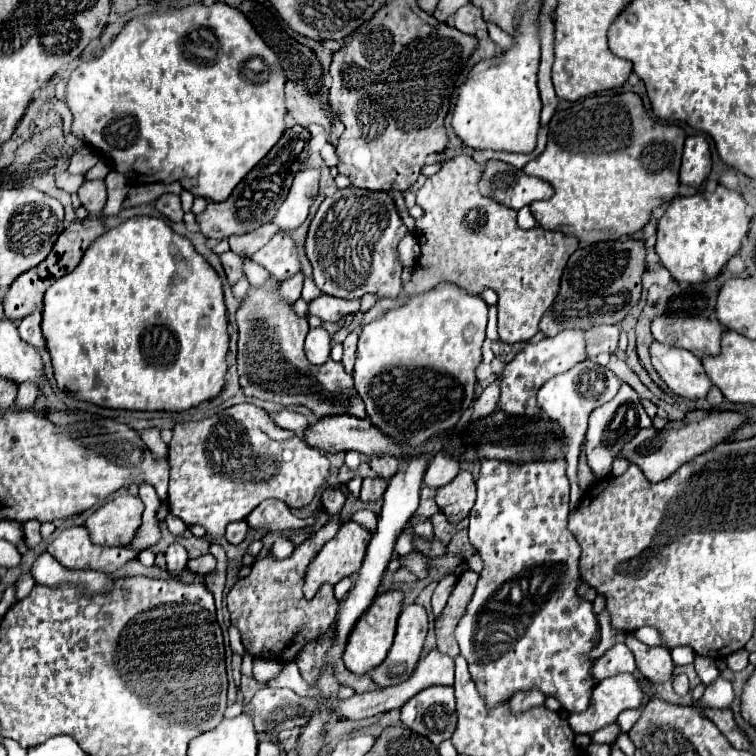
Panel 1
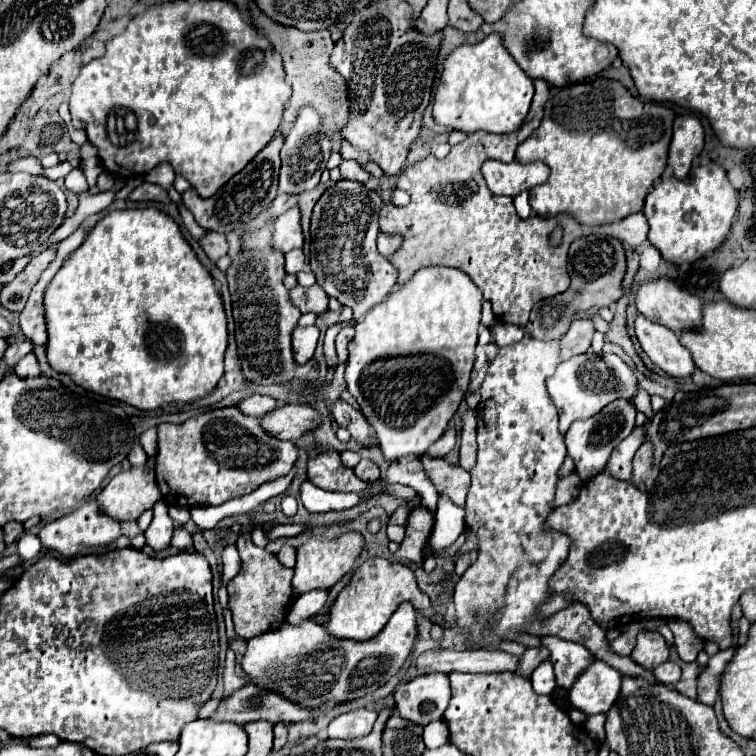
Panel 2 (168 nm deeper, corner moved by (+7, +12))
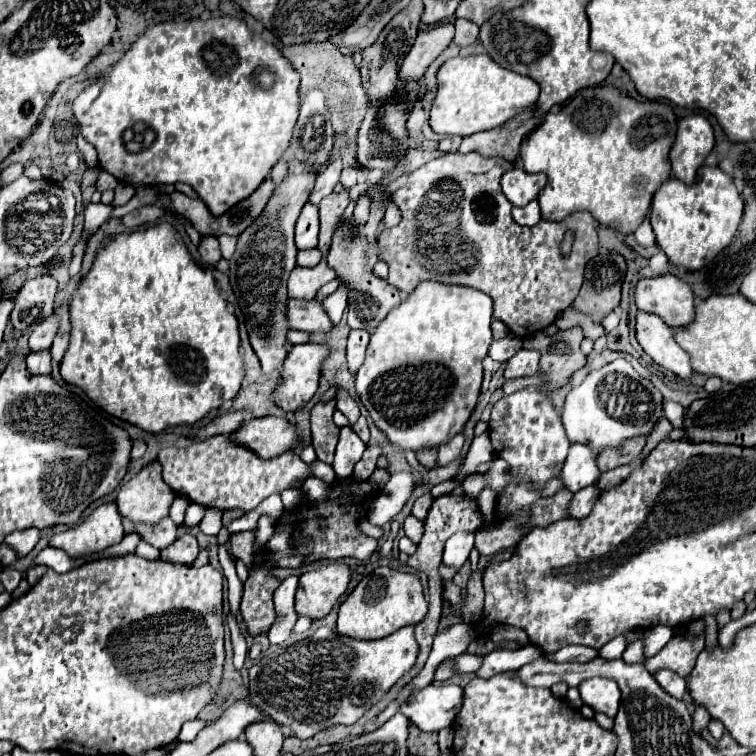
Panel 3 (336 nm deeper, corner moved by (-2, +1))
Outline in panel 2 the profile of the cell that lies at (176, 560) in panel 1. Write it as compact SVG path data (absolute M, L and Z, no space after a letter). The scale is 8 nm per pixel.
M159 500L159 504L153 506L153 520L151 520L149 528L145 530L147 544L149 544L153 550L169 548L173 530L175 530L175 522L173 522L173 520L169 518L169 514L167 514L167 504L165 504L163 500Z

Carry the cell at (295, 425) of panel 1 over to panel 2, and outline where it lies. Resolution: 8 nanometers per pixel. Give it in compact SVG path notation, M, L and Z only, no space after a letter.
M249 394L245 398L241 398L235 404L245 416L263 416L267 412L271 412L273 408L277 408L277 400L271 396L261 396L261 394Z

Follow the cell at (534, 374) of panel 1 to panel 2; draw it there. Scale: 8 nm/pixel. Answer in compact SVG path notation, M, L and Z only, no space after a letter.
M525 338L521 342L515 342L515 344L509 344L509 346L503 346L499 348L495 360L491 362L489 366L489 372L481 384L481 404L477 408L479 412L479 424L477 424L477 442L479 442L479 454L477 454L477 464L471 472L471 490L469 490L469 496L467 496L467 504L465 504L465 522L467 526L471 528L473 534L479 536L479 558L473 566L469 566L465 570L465 574L457 580L455 584L455 594L453 594L453 600L455 600L455 610L457 610L457 624L455 624L455 632L461 632L461 630L467 630L473 638L473 648L483 648L487 644L499 644L503 642L505 638L501 638L503 632L507 630L517 630L517 632L523 632L525 626L533 624L533 622L541 622L541 618L533 618L535 610L547 600L547 582L549 578L555 574L555 570L563 564L567 552L569 552L569 538L563 534L563 532L555 532L555 530L543 530L543 524L551 512L551 502L553 502L553 496L555 496L555 486L557 486L557 470L559 466L563 464L565 456L567 456L567 448L565 448L565 440L563 440L563 434L559 432L557 428L557 408L555 404L551 402L549 394L547 394L547 386L545 386L545 380L555 372L559 364L559 340L553 340L553 342L543 342L543 340L535 340L535 338Z

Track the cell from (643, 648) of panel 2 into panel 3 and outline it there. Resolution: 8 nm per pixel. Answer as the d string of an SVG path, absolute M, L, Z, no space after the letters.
M678 633L668 641L668 645L660 653L646 659L644 667L650 673L656 673L660 669L670 669L682 677L688 677L694 667L696 655L702 649L704 649L704 635L696 637L692 633Z

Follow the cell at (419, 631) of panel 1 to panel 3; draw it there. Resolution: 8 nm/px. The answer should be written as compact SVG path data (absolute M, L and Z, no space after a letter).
M414 625L376 641L354 641L328 627L314 635L284 645L272 645L268 653L250 667L250 701L270 715L276 723L286 725L296 737L312 737L330 725L356 723L388 689L412 669L418 657Z

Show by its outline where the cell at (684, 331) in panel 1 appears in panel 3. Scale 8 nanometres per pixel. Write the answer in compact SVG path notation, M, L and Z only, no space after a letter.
M674 275L640 279L636 285L640 311L658 315L670 329L686 327L696 319L696 299L688 283Z

